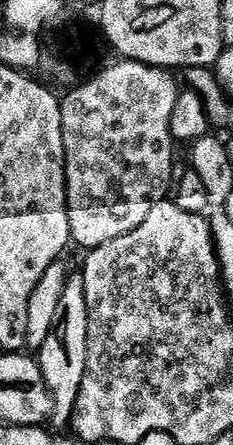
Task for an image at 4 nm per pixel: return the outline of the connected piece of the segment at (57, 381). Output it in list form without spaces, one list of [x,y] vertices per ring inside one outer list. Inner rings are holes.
[[[70,275],[66,279],[65,290],[56,307],[53,331],[38,351],[37,361],[44,374],[45,384],[53,398],[53,415],[51,424],[57,428],[67,428],[72,421],[74,404],[82,386],[82,376],[86,368],[88,352],[87,322],[89,308],[86,306],[85,282],[82,275]]]

